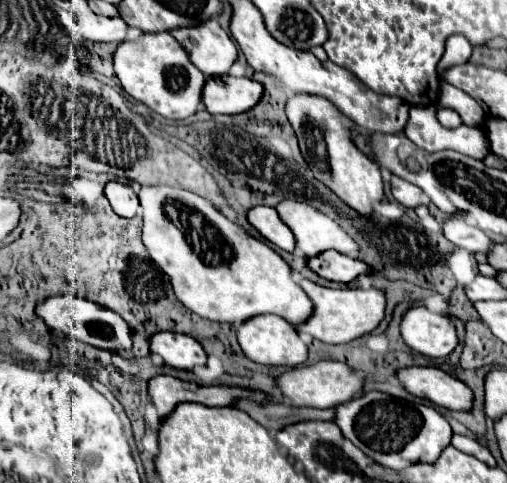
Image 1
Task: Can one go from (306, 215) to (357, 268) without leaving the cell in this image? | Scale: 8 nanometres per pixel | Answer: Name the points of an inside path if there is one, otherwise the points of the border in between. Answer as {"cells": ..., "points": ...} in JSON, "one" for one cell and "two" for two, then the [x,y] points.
{"cells":"two","points":[[308,259],[315,258],[315,256],[320,256],[323,252],[326,251],[337,251],[341,254],[350,256],[351,258],[358,259]]}

